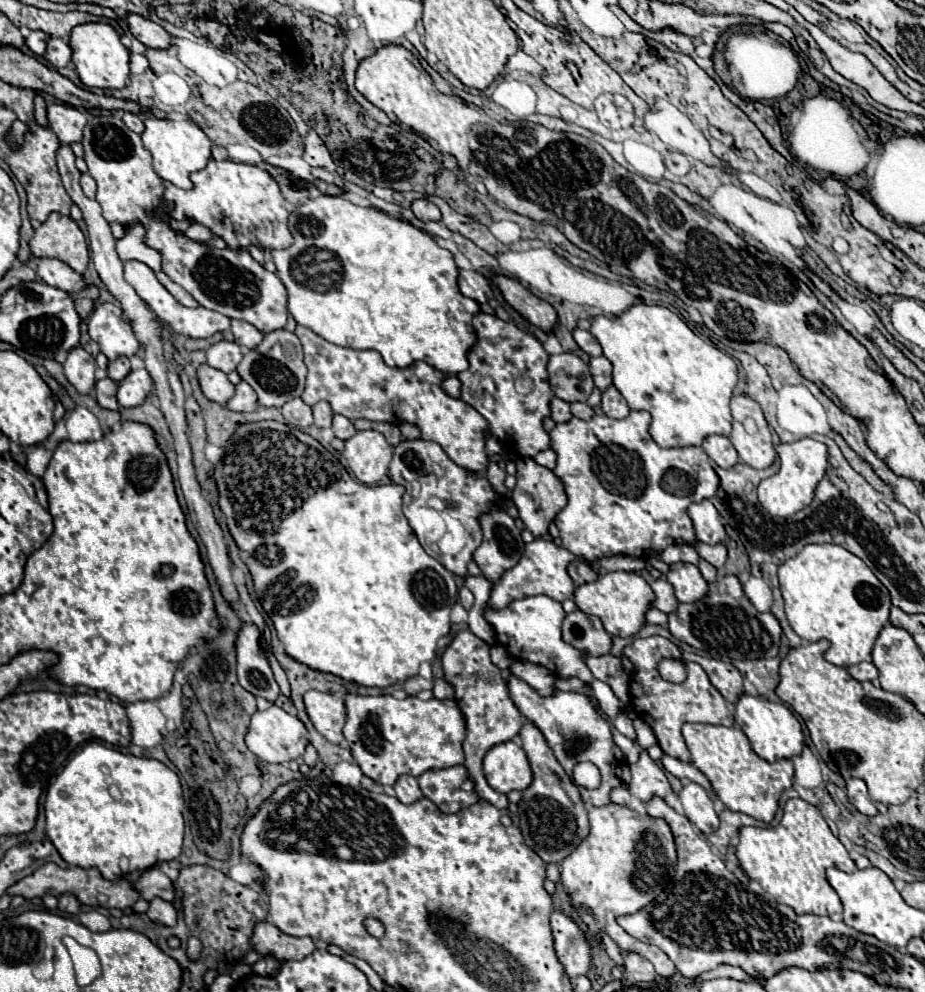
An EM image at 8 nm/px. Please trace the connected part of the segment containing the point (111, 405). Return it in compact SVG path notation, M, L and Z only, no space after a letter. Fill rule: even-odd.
M104 378L104 380L98 380L96 382L96 390L94 390L94 396L98 400L98 404L102 408L108 408L108 410L118 410L118 400L116 400L116 390L118 390L118 384L110 378Z

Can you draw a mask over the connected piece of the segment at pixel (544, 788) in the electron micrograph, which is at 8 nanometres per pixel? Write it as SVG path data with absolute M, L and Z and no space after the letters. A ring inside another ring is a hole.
M526 722L520 730L520 738L532 768L532 784L522 792L522 800L518 802L520 830L526 844L544 862L558 864L588 836L588 814L580 800L578 786L566 776L562 766L556 762L554 752L548 746L540 728L534 722Z

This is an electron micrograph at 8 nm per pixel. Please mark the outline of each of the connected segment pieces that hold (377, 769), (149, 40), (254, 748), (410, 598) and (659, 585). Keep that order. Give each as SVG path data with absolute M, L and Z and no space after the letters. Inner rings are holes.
M346 696L348 718L344 724L344 736L350 744L352 756L362 768L366 776L370 776L378 784L392 786L400 774L420 776L432 768L450 768L464 764L462 756L462 740L466 738L466 720L456 706L454 700L420 700L418 696L408 696L404 700L396 700L394 696Z
M126 14L124 20L126 20L132 36L136 40L140 40L142 44L146 44L150 48L168 48L170 46L170 36L166 36L166 30L160 24L146 20L138 14Z
M272 704L268 710L264 712L254 712L248 732L246 732L246 746L248 750L260 758L262 762L274 764L274 762L290 762L290 760L300 760L304 754L304 748L308 744L306 738L306 726L298 720L298 716L292 716L288 712L284 712L282 708L278 708L276 704Z
M252 422L240 424L228 444L224 446L224 456L220 464L214 468L214 480L218 486L218 504L226 516L228 530L236 542L236 546L248 554L244 560L250 576L254 580L254 590L266 614L272 618L276 634L280 642L286 646L286 654L300 664L306 664L312 670L328 672L340 676L344 680L362 684L362 686L378 686L386 688L406 678L418 674L420 662L430 662L436 656L438 640L450 630L450 610L458 600L458 588L454 582L454 574L448 572L438 560L434 560L420 546L414 530L410 528L404 512L402 512L402 496L404 488L398 484L386 486L366 486L354 480L346 468L338 462L338 458L326 450L318 440L300 432L298 428L290 428L280 422Z
M656 580L650 586L652 586L652 592L654 592L652 606L658 608L658 610L662 610L664 614L674 612L674 608L678 606L678 602L674 600L674 590L670 588L670 584L666 580Z

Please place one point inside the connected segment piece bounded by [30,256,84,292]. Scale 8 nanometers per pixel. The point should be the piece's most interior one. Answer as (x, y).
(53, 272)

